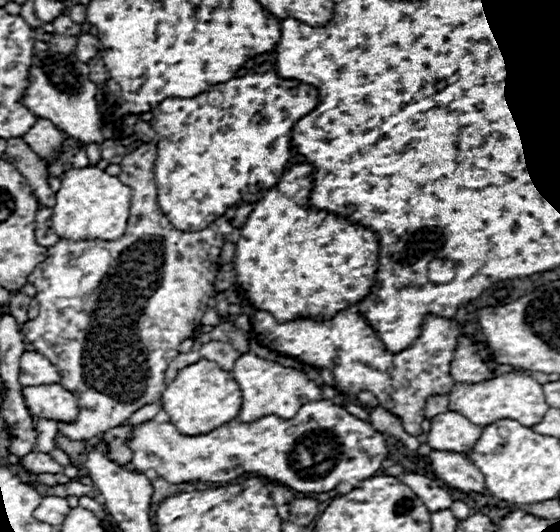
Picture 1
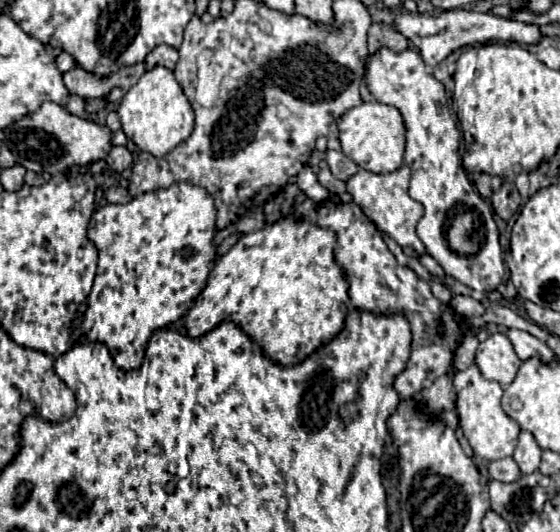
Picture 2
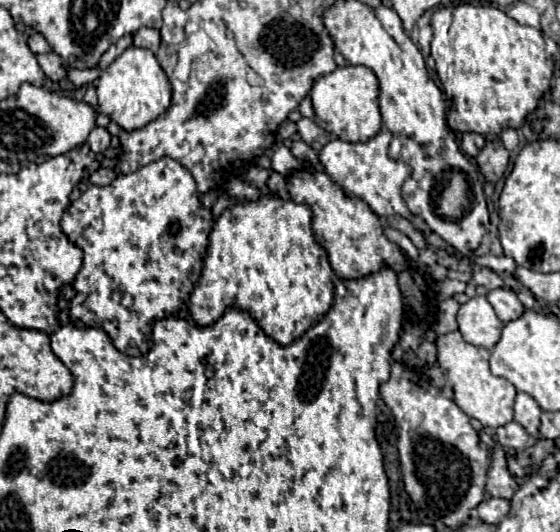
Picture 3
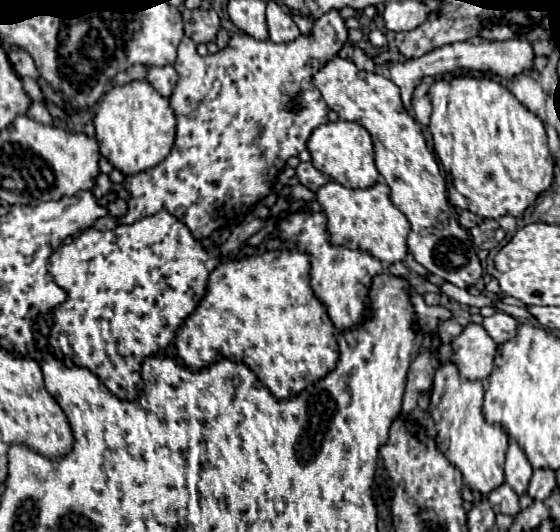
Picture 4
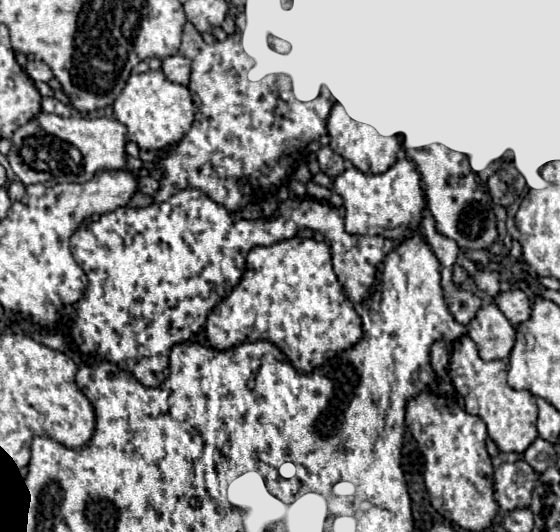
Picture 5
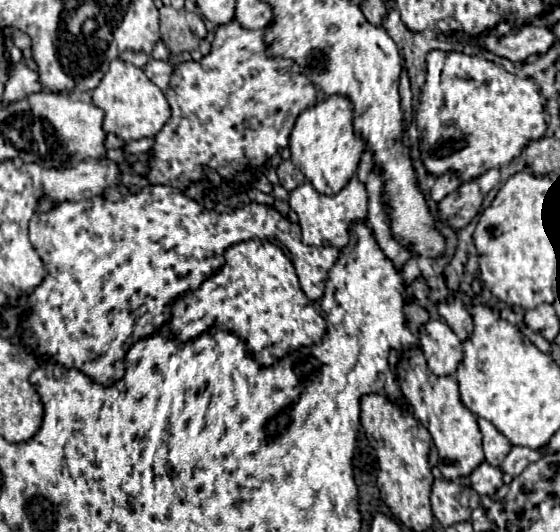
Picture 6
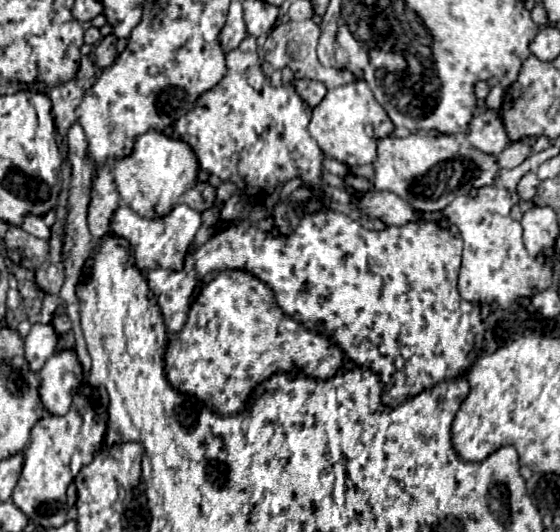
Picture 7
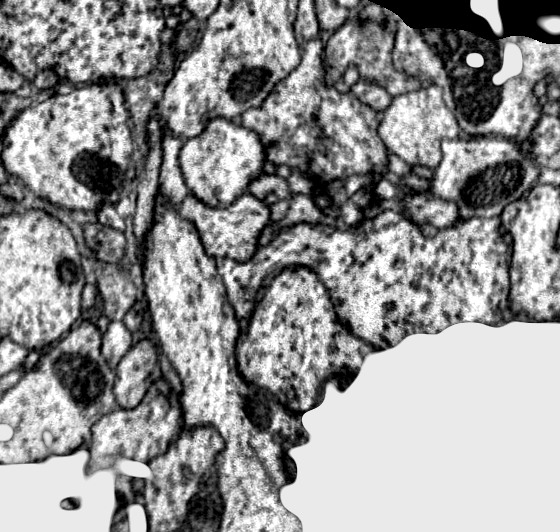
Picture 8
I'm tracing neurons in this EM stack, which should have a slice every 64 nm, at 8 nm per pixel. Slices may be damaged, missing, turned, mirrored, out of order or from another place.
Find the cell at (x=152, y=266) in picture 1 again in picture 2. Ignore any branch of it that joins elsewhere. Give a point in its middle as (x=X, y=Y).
(x=294, y=83)

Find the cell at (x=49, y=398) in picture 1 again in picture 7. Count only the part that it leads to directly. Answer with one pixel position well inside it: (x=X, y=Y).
(x=232, y=34)

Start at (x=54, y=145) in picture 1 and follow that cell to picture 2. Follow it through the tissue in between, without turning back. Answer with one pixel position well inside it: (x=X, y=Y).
(x=77, y=105)

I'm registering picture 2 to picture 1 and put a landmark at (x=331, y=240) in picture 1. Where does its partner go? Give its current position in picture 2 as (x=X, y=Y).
(x=272, y=318)

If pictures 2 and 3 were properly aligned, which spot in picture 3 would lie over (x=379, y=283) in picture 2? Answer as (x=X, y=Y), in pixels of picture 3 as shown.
(x=363, y=254)

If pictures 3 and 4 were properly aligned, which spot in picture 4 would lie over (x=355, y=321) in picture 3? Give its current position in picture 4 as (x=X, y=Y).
(x=359, y=378)

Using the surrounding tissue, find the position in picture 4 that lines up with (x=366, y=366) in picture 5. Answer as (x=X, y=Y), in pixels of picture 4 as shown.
(x=343, y=395)

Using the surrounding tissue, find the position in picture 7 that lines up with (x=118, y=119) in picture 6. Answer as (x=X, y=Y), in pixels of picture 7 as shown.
(x=366, y=147)

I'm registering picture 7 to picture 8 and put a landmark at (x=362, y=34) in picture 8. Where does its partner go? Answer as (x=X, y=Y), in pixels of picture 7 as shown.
(x=294, y=31)

